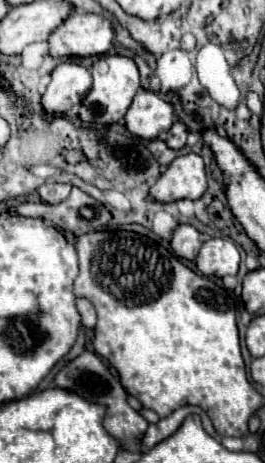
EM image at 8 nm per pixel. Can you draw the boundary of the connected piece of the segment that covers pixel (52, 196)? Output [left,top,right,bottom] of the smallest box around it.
[39,182,71,204]

